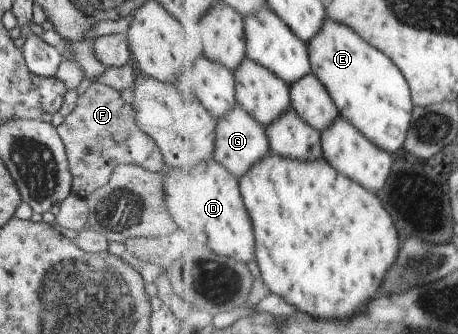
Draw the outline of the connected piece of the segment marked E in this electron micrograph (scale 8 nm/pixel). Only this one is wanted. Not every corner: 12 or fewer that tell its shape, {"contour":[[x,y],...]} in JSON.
{"contour":[[330,18],[307,44],[341,116],[402,149],[415,106],[385,52]]}

